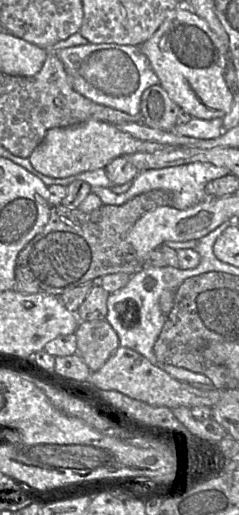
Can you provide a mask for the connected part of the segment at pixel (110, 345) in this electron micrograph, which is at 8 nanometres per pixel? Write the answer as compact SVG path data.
M106 320L80 322L75 336L77 353L92 372L101 368L120 347L117 333Z

